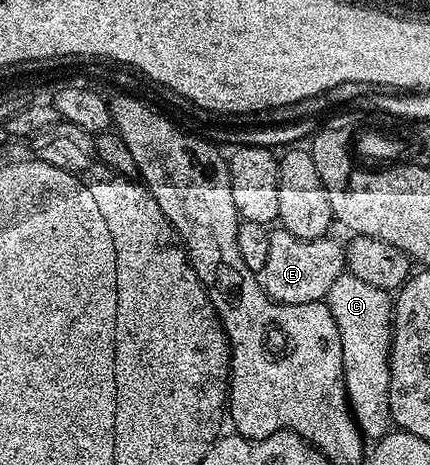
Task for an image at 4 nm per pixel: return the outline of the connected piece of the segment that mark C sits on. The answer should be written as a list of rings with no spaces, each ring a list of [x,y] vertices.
[[[345,274],[330,286],[326,303],[338,324],[338,338],[342,338],[342,370],[352,417],[369,441],[381,440],[393,427],[388,401],[388,347],[392,344],[393,297],[378,290],[378,286],[362,282],[362,278]]]

